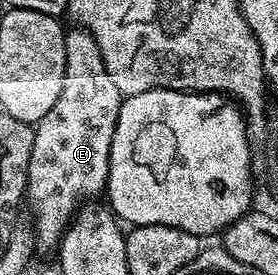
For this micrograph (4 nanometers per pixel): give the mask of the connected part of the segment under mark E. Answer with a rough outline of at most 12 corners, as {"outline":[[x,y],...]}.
{"outline":[[88,30],[65,33],[57,104],[34,123],[26,205],[58,251],[106,191],[123,103]]}

